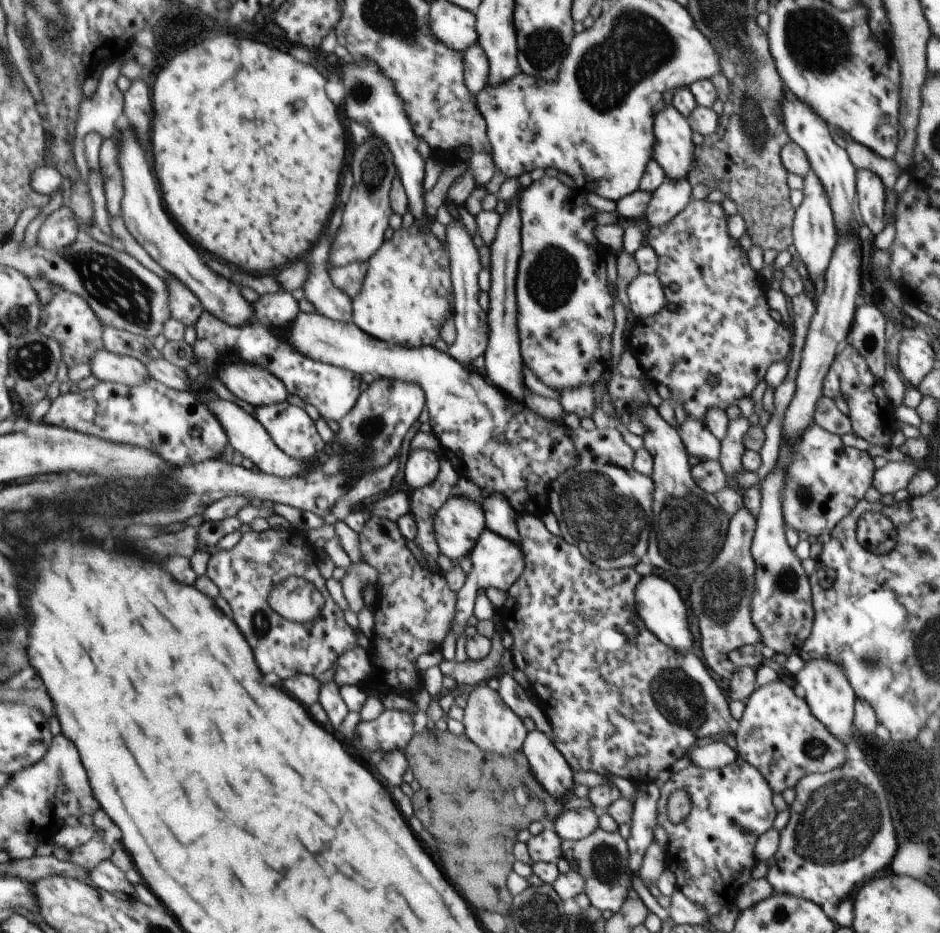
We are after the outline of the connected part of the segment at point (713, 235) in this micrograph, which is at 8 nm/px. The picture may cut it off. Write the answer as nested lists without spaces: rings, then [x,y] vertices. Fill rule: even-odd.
[[[691,198],[667,224],[649,227],[645,240],[657,257],[654,275],[660,282],[667,306],[650,317],[634,320],[625,338],[625,347],[651,384],[667,387],[671,404],[681,405],[687,417],[706,424],[709,409],[724,412],[731,404],[737,406],[738,400],[749,397],[755,384],[764,380],[770,364],[785,362],[789,346],[792,346],[791,336],[781,324],[771,320],[761,280],[749,266],[747,254],[741,250],[737,239],[729,238],[720,203]],[[709,376],[716,377],[715,387],[707,384]]]

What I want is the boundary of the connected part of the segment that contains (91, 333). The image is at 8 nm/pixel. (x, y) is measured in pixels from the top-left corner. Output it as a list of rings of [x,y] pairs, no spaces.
[[[63,288],[55,289],[53,298],[43,305],[43,318],[38,329],[47,337],[53,337],[62,346],[62,360],[67,368],[89,364],[96,352],[107,349],[103,340],[105,325],[91,308],[86,298]]]

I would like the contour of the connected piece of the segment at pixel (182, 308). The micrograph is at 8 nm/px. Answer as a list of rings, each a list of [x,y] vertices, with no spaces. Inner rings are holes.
[[[173,276],[168,281],[170,292],[170,310],[172,318],[184,322],[186,326],[192,326],[196,330],[196,324],[205,312],[202,299],[195,294],[191,287],[187,287],[181,279]]]

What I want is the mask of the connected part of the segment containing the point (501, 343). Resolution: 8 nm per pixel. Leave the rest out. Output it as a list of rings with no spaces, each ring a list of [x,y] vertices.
[[[522,174],[516,178],[521,188],[508,202],[505,212],[500,214],[500,221],[496,228],[490,250],[490,283],[488,290],[489,305],[486,310],[487,326],[490,327],[489,344],[485,356],[485,376],[503,394],[507,394],[512,401],[521,401],[523,398],[522,383],[524,380],[522,370],[521,347],[519,346],[517,327],[517,293],[514,282],[517,280],[518,258],[521,256],[521,218],[518,214],[518,198],[520,192],[532,181],[529,174]]]

